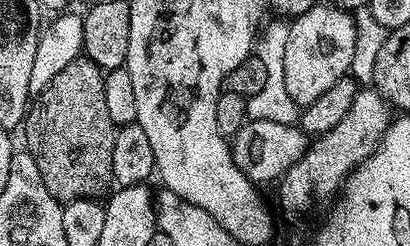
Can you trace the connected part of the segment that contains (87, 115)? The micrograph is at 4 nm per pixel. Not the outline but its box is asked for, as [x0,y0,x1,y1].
[23,55,117,202]

